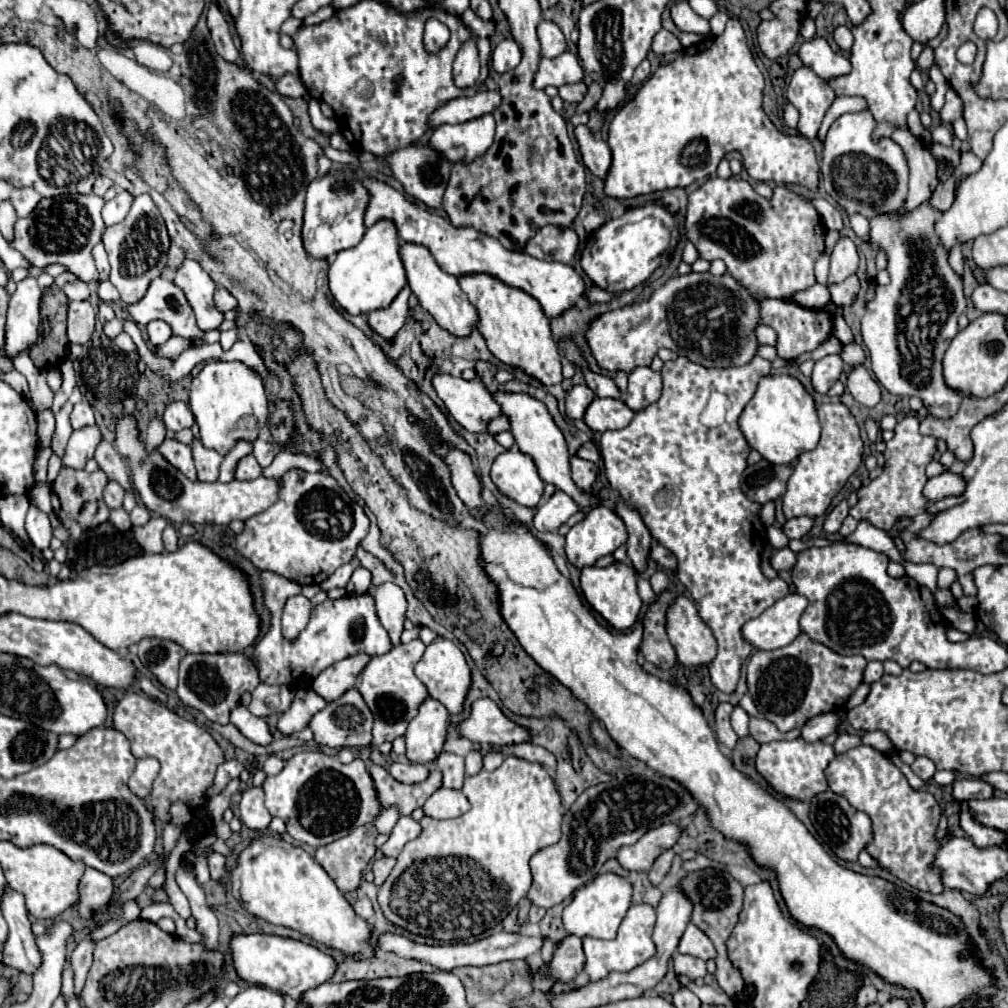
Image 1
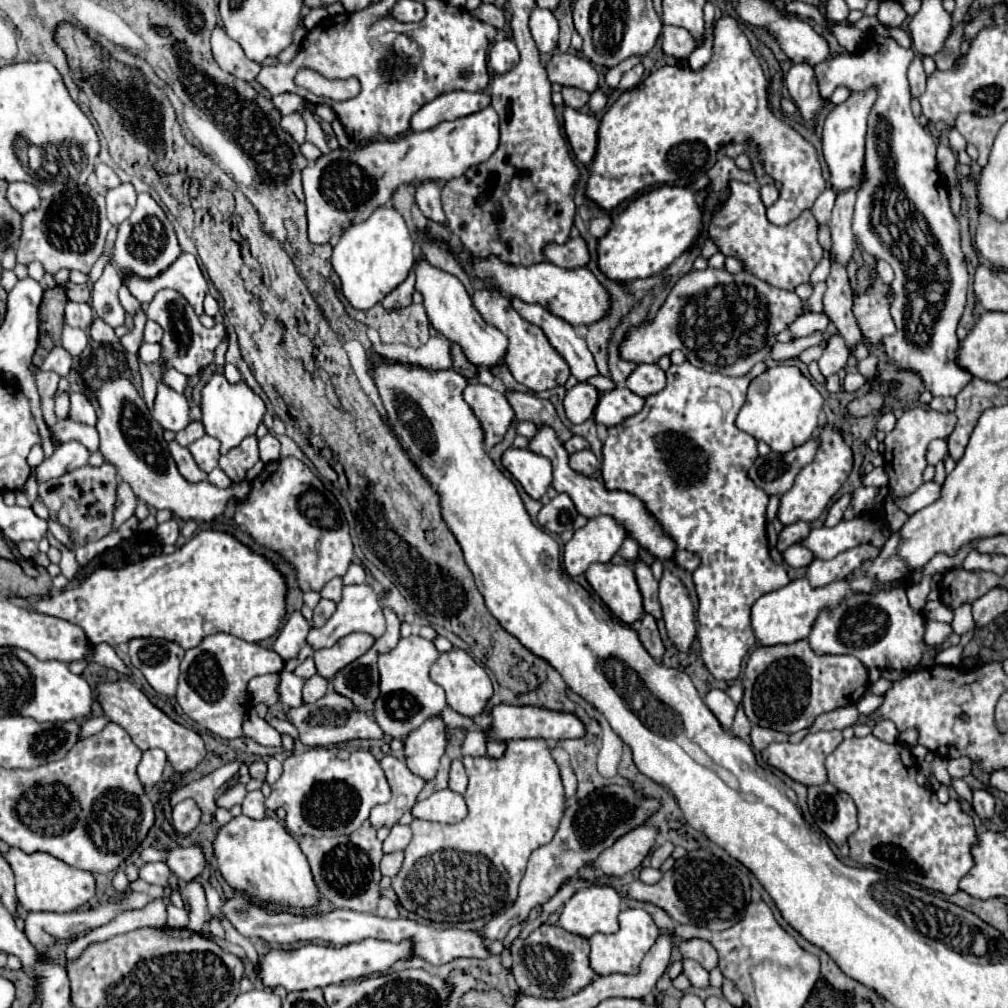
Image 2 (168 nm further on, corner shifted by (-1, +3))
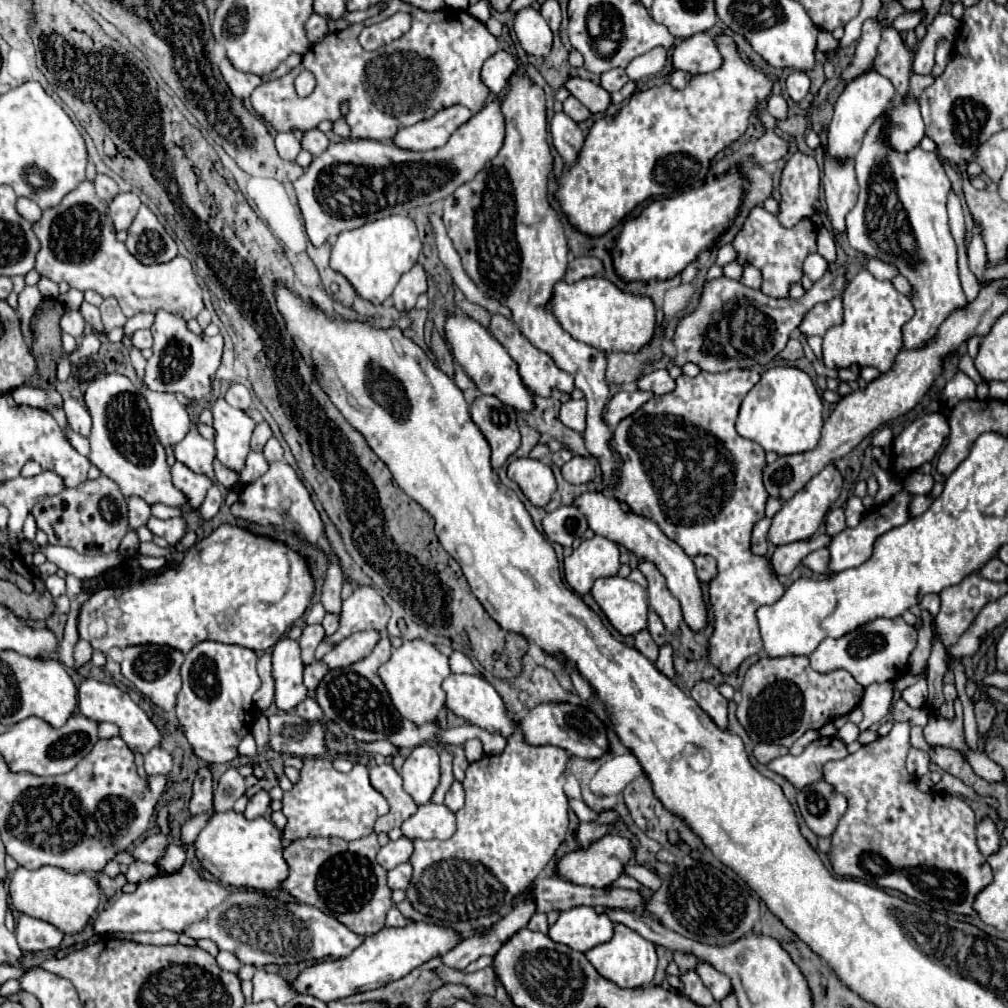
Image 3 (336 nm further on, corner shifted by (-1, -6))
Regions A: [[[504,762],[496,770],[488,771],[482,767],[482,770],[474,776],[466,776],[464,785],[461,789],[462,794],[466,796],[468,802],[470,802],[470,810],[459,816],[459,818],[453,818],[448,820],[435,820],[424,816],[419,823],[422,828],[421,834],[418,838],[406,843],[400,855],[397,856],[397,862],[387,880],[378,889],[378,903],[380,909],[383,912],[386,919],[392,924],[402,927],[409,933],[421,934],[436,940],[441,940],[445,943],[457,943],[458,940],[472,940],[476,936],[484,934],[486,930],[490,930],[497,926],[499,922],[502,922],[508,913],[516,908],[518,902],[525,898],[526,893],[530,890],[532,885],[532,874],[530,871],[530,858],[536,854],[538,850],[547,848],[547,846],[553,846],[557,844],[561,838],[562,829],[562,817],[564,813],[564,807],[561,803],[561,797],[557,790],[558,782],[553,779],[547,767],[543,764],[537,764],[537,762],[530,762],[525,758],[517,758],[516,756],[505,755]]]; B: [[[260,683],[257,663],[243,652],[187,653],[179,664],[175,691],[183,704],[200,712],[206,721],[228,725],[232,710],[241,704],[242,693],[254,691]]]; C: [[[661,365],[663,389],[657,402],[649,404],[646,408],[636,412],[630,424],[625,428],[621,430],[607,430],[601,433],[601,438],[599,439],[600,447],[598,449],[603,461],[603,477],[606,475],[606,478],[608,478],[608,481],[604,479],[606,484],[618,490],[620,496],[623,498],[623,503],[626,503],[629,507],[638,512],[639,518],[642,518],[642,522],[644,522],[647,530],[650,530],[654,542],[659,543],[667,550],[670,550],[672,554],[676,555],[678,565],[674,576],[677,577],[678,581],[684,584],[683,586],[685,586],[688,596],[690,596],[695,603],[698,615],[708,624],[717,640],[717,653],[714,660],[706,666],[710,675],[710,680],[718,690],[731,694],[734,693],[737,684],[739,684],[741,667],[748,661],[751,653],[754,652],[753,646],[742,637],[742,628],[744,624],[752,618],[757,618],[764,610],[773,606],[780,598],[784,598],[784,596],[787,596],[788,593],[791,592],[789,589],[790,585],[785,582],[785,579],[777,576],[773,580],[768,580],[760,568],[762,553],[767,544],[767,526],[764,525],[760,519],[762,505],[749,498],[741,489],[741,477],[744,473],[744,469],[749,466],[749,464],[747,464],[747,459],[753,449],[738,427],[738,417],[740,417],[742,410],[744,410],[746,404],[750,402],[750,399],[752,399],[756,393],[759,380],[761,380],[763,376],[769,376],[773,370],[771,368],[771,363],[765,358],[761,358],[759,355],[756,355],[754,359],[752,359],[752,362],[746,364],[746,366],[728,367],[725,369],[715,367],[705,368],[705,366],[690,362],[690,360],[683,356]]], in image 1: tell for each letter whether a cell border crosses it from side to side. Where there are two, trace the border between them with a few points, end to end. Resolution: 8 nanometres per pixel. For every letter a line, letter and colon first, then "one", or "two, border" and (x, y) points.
A: one
B: one
C: one

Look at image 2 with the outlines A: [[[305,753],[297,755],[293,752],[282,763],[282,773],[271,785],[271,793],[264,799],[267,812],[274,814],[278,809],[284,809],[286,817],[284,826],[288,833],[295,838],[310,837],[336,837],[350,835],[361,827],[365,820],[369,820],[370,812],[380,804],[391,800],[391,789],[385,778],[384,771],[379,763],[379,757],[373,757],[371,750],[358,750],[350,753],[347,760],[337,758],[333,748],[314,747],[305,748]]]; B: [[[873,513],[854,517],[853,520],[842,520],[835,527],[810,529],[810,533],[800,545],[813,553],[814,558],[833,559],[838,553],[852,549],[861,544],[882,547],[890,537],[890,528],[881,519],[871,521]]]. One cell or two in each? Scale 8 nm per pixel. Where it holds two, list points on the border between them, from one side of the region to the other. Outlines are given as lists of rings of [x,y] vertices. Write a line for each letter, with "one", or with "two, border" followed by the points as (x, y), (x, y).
A: one
B: one

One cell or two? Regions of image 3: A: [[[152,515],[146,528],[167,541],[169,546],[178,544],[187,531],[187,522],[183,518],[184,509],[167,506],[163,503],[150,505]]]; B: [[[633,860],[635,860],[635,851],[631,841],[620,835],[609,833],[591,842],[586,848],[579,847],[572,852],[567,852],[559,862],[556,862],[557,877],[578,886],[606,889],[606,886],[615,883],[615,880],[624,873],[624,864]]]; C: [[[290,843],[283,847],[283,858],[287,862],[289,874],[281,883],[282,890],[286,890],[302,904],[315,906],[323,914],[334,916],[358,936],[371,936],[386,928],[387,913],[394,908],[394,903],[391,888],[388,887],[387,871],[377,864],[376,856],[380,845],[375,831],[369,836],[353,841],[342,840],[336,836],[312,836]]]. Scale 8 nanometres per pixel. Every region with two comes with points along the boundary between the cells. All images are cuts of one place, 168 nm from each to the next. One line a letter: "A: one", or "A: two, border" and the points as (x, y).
A: two, border (152, 515), (162, 519), (182, 515)
B: one
C: one

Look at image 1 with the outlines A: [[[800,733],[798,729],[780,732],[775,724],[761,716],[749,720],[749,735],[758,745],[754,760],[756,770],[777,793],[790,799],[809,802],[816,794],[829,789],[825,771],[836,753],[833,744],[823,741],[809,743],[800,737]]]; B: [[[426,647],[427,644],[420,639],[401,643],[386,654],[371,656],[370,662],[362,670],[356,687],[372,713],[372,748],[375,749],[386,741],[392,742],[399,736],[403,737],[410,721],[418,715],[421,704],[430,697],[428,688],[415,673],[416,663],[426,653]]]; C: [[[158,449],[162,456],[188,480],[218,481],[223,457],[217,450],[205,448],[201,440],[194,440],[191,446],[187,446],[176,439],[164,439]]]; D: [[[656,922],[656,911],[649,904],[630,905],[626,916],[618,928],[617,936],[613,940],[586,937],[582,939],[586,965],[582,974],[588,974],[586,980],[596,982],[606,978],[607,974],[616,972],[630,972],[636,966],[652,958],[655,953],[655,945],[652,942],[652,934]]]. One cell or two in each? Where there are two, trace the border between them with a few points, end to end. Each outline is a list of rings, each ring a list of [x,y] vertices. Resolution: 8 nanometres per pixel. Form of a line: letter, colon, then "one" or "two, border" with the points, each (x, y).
A: two, border (799, 737), (791, 740), (767, 741), (758, 746)
B: one
C: two, border (191, 446), (190, 451), (197, 478)
D: one

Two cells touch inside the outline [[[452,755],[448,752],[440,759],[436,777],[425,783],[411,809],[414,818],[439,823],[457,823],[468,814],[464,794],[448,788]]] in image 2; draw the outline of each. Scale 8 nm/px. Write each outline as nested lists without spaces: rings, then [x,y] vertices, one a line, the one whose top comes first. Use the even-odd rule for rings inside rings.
[[[449,752],[443,754],[440,759],[440,766],[436,777],[425,783],[425,786],[423,786],[423,789],[419,793],[419,796],[417,796],[417,801],[427,799],[427,797],[433,794],[434,791],[448,788],[451,762],[452,755]]]
[[[449,788],[434,791],[427,799],[415,802],[411,809],[414,818],[439,823],[457,823],[468,814],[464,794]]]

